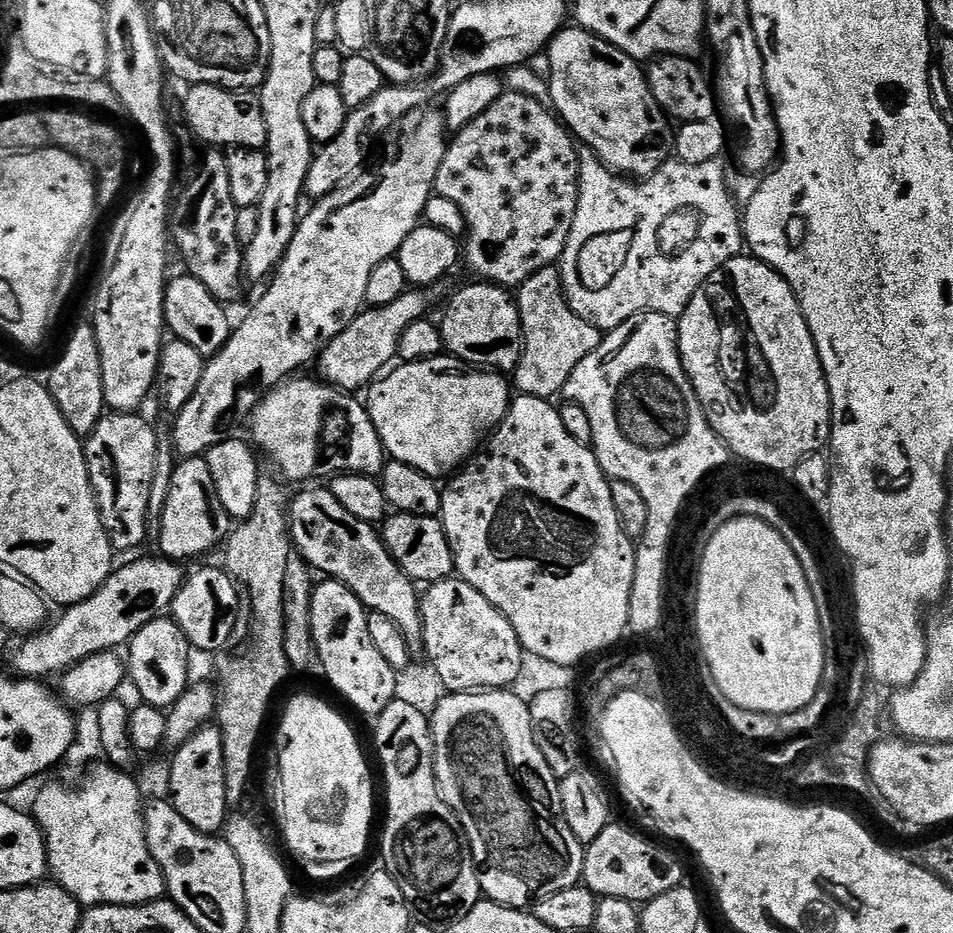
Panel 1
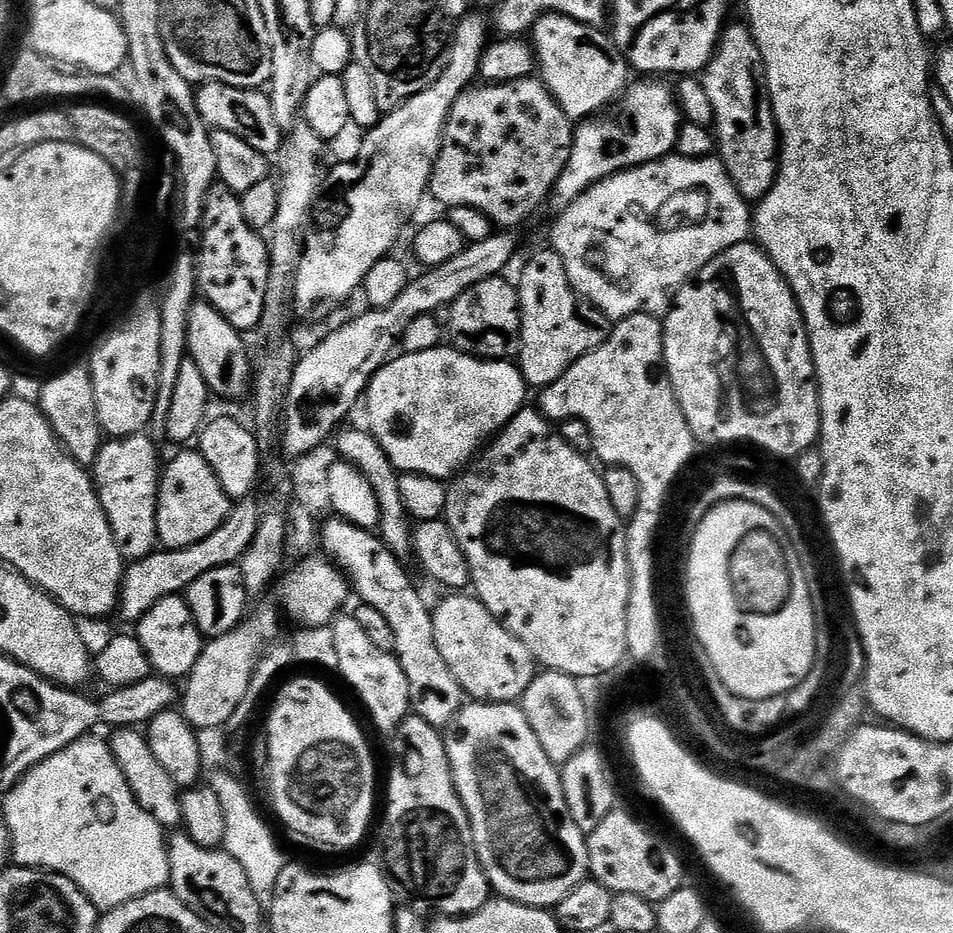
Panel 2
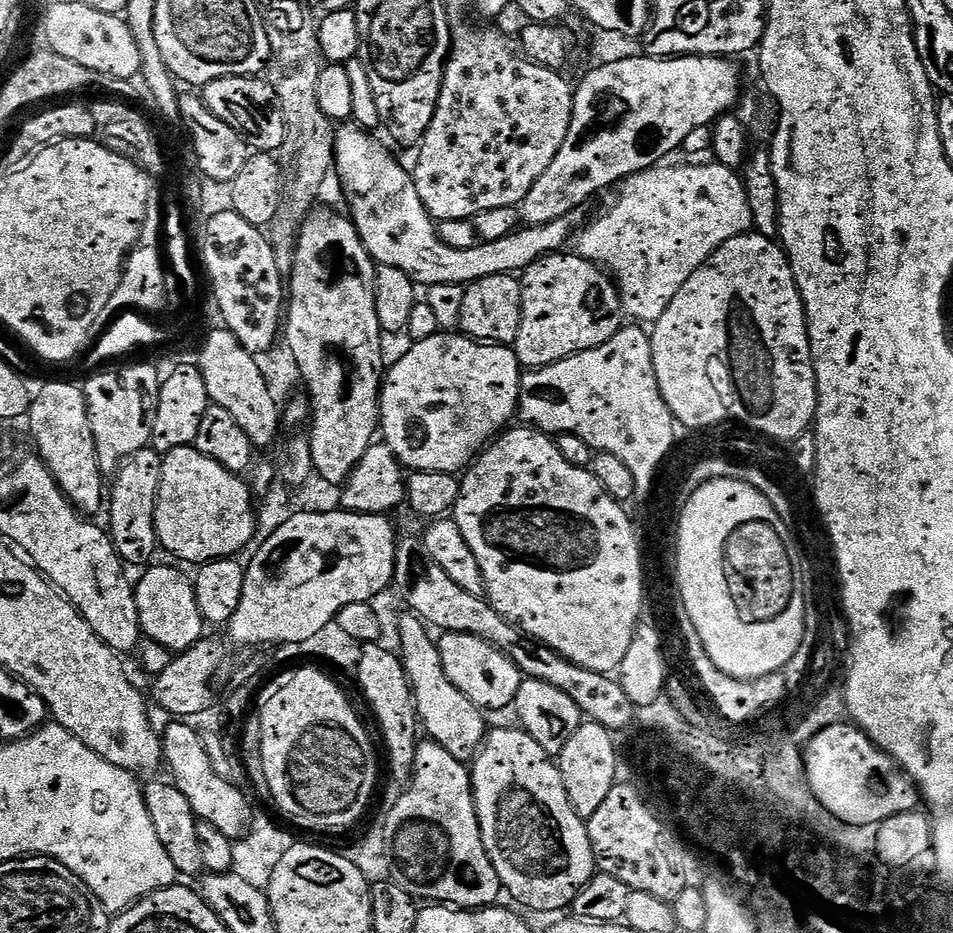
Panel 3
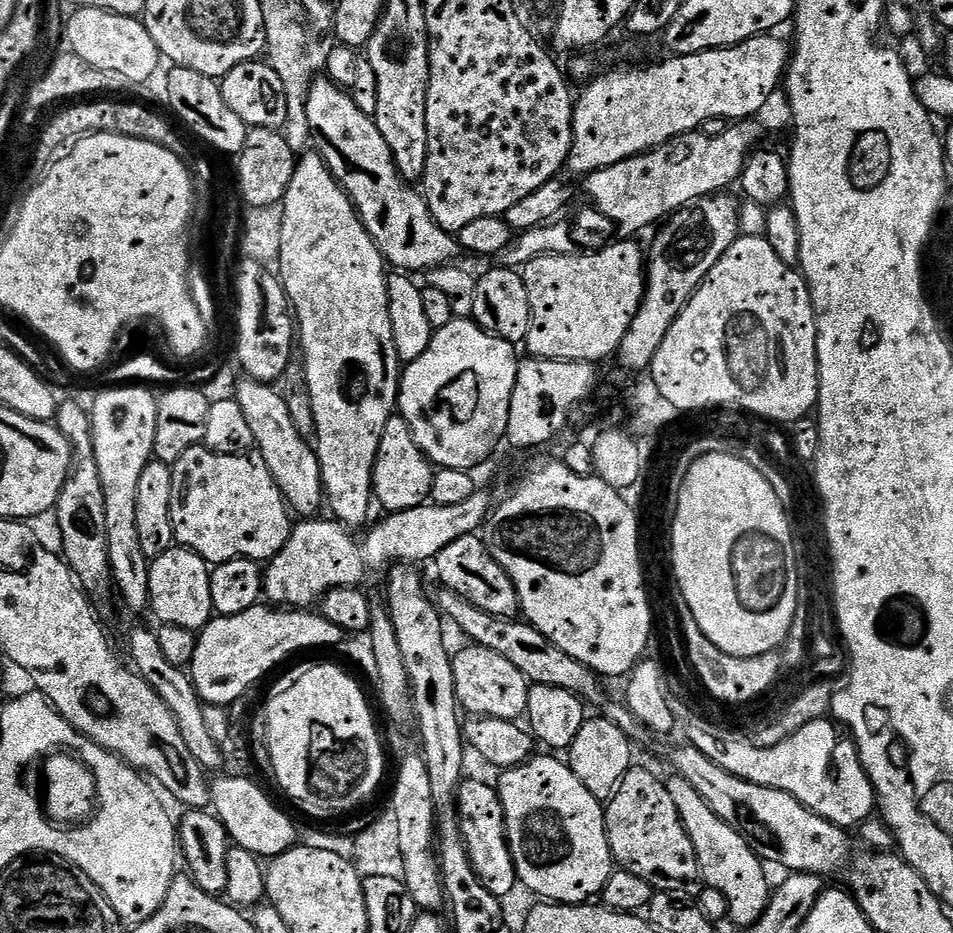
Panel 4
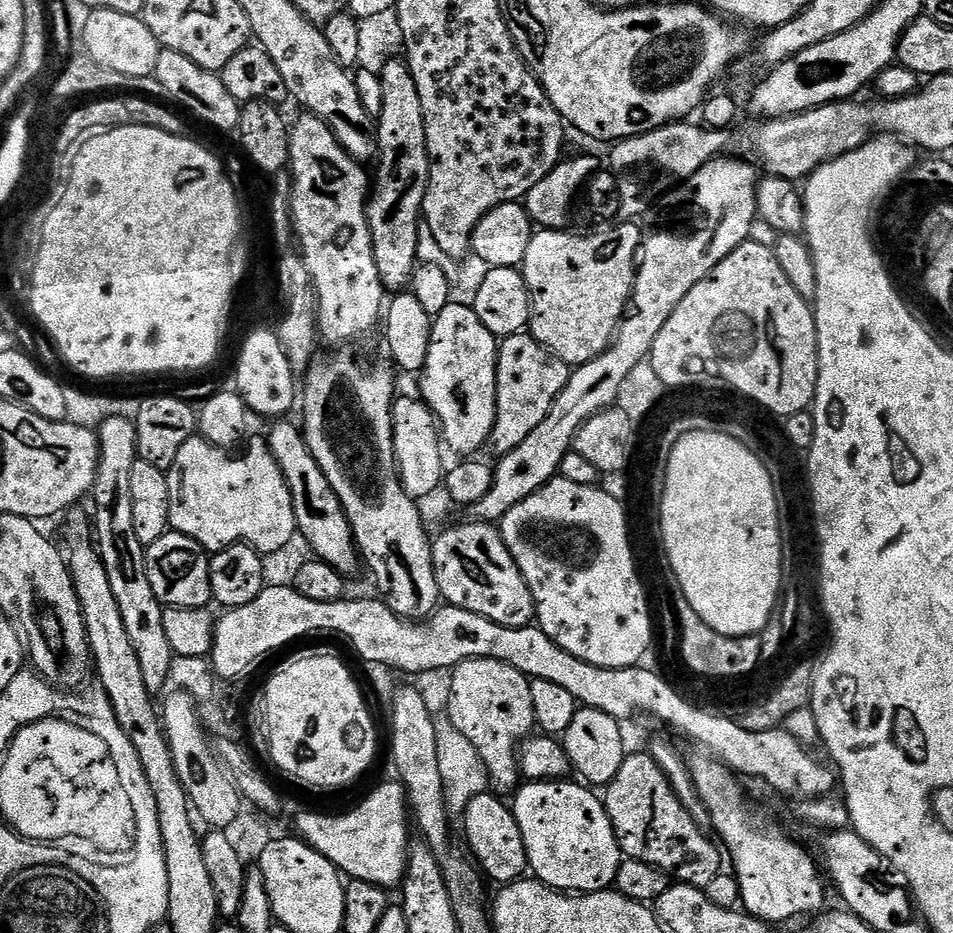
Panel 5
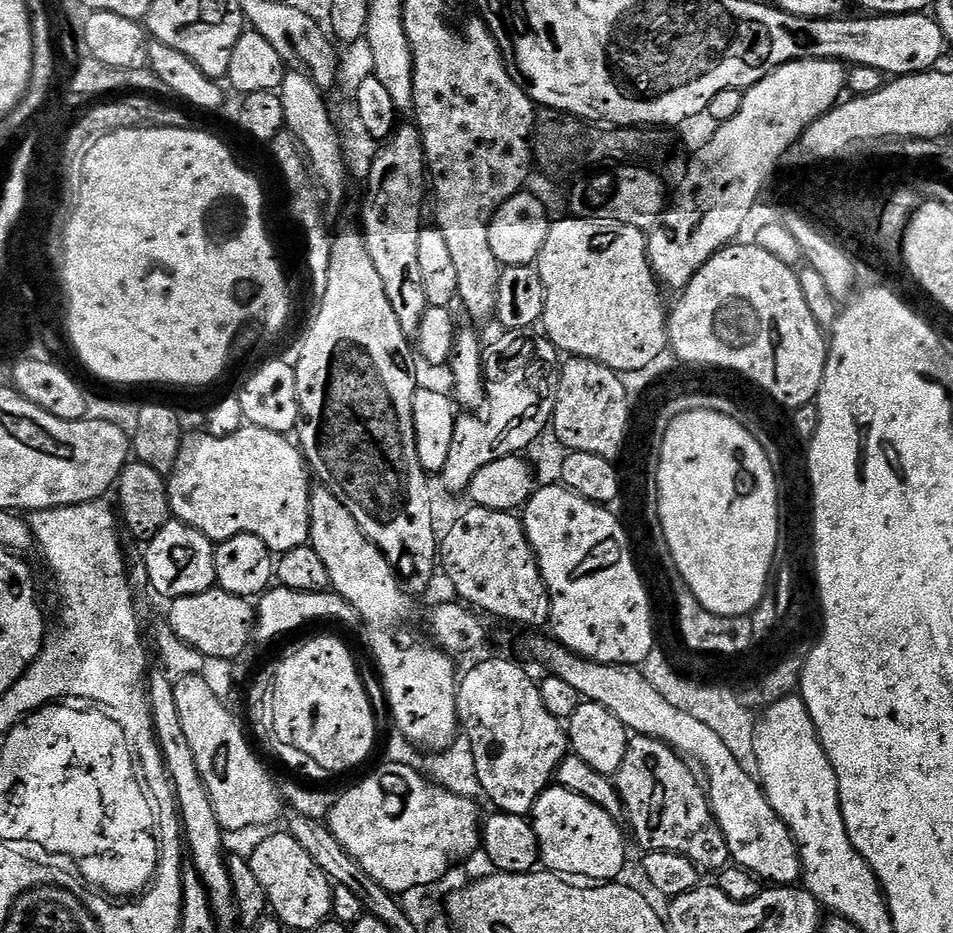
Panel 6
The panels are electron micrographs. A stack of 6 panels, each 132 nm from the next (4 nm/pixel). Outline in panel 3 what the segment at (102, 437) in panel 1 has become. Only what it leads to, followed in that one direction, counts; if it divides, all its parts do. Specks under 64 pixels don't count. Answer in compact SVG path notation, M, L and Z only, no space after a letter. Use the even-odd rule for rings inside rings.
M150 446L138 450L120 465L110 484L110 499L106 504L112 545L125 565L153 563L152 555L158 552L156 538L156 499L162 478L162 456Z

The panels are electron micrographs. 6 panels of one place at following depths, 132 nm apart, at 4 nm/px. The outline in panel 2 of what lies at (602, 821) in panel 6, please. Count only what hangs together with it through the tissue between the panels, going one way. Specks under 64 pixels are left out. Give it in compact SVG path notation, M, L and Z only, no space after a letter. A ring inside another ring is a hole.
M465 703L446 729L444 745L491 891L497 897L531 908L555 909L589 875L588 842L585 832L570 818L560 781L561 769L546 758L542 742L538 742L530 722L526 722L523 707L515 703Z

